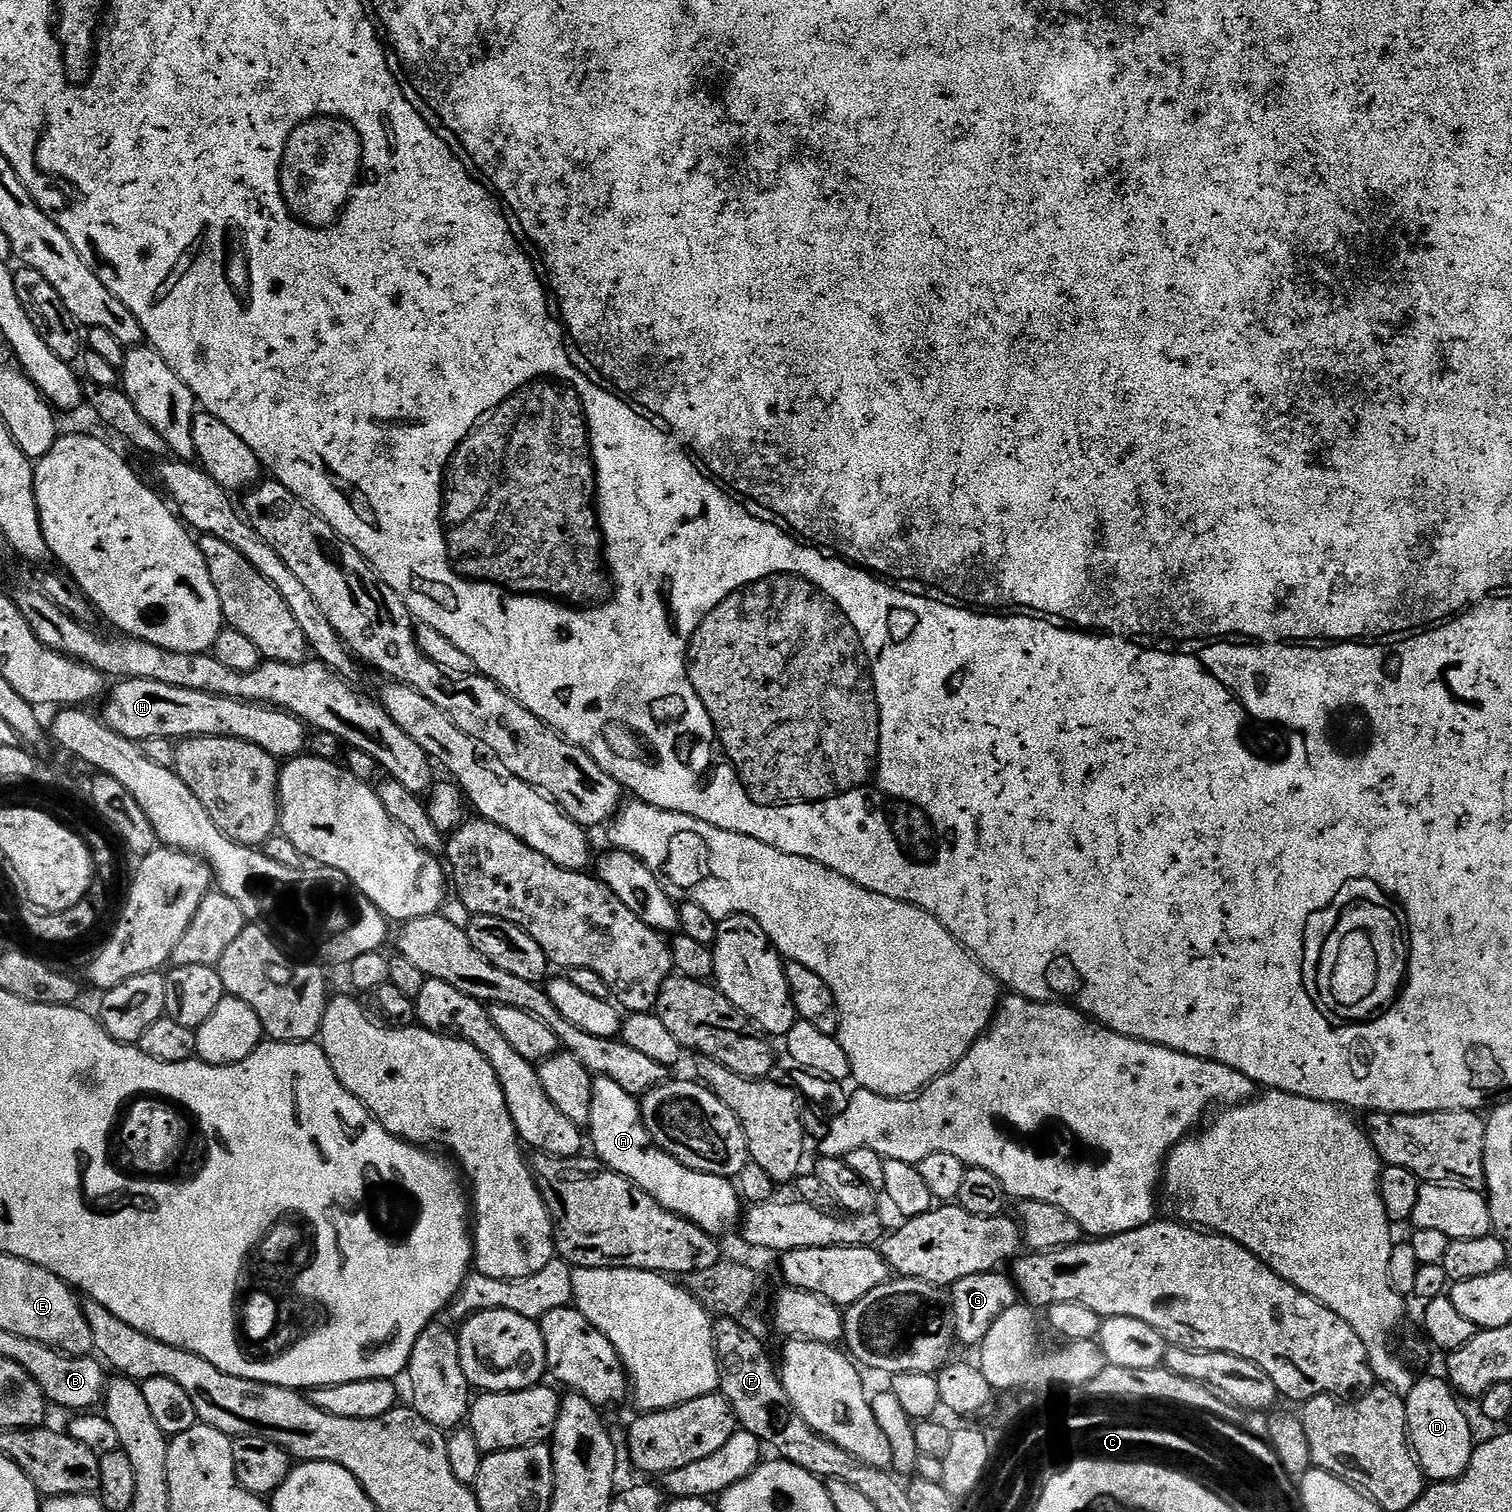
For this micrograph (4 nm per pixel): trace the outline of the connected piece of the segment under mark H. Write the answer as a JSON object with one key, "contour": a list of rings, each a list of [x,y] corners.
{"contour":[[[121,679],[117,684],[120,685],[113,690],[112,697],[110,692],[103,701],[102,719],[108,727],[127,740],[171,741],[173,738],[190,736],[229,736],[254,742],[254,746],[262,746],[262,750],[277,758],[295,758],[310,744],[308,725],[281,708],[272,708],[268,704],[251,704],[225,696],[211,696],[209,692],[186,690],[178,686],[166,686],[166,682],[157,680]]]}

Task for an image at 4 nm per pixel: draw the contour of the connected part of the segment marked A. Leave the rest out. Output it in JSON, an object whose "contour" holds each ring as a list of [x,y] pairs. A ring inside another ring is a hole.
{"contour":[[[598,1076],[593,1079],[586,1132],[590,1137],[590,1148],[593,1148],[591,1151],[595,1159],[634,1182],[666,1210],[694,1222],[717,1238],[723,1237],[723,1232],[728,1232],[735,1224],[737,1227],[741,1223],[742,1197],[737,1185],[726,1176],[690,1170],[682,1166],[682,1162],[657,1148],[644,1125],[640,1100],[622,1090],[622,1086],[618,1086],[618,1082],[611,1078]]]}

